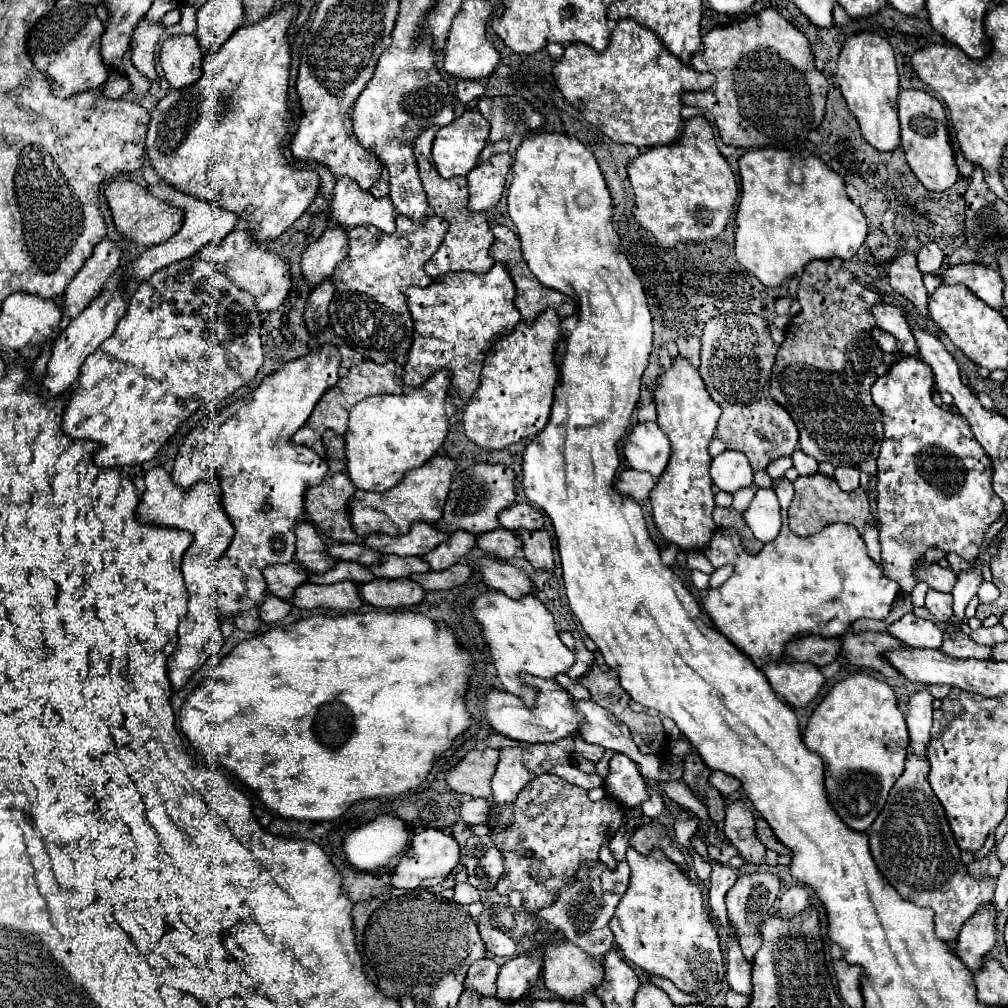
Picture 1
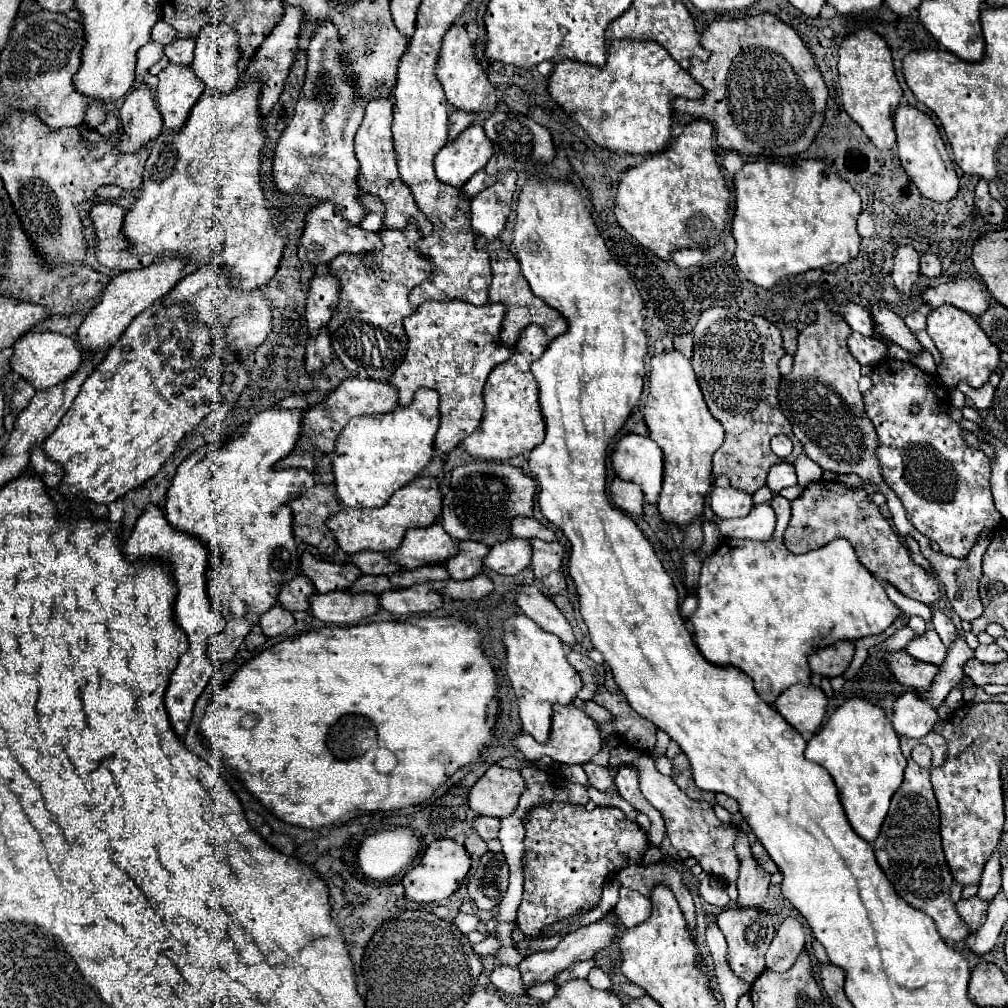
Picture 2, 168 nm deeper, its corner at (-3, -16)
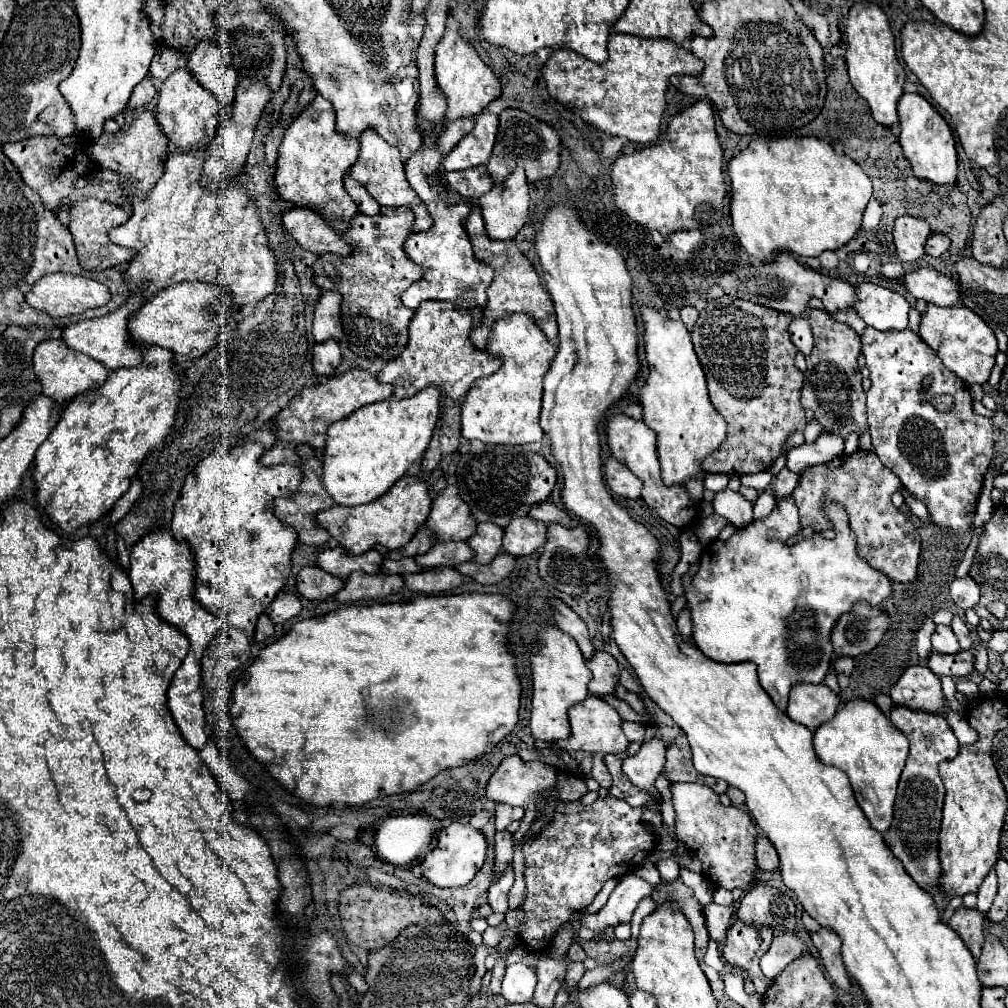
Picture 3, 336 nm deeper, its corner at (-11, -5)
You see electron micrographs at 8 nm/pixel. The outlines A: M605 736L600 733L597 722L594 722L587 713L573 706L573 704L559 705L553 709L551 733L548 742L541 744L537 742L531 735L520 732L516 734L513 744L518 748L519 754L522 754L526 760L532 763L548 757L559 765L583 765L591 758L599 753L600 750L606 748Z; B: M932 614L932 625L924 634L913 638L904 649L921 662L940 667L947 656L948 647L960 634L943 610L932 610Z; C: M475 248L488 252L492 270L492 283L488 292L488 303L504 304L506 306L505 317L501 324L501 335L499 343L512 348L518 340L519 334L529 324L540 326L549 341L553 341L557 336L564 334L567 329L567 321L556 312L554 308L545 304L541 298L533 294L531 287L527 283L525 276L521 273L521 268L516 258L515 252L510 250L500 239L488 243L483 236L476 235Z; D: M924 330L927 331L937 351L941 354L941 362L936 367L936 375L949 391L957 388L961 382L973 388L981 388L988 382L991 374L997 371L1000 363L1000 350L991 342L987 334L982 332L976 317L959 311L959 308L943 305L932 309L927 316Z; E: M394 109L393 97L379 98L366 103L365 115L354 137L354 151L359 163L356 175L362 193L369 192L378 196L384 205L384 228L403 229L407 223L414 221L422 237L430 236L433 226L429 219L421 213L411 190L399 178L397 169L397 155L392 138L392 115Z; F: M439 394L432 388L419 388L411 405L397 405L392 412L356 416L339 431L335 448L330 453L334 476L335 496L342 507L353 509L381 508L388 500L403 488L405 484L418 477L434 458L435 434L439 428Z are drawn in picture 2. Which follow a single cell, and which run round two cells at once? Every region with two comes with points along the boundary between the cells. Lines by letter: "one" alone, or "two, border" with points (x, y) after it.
A: one
B: two, border (930, 627), (938, 637), (947, 647)
C: one
D: one
E: one
F: one

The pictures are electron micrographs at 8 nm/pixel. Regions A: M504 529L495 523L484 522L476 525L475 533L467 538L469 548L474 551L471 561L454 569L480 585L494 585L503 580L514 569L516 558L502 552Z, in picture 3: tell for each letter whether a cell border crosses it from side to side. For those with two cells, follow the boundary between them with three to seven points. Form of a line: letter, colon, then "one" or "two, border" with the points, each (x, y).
A: two, border (501, 552), (485, 563), (472, 560)

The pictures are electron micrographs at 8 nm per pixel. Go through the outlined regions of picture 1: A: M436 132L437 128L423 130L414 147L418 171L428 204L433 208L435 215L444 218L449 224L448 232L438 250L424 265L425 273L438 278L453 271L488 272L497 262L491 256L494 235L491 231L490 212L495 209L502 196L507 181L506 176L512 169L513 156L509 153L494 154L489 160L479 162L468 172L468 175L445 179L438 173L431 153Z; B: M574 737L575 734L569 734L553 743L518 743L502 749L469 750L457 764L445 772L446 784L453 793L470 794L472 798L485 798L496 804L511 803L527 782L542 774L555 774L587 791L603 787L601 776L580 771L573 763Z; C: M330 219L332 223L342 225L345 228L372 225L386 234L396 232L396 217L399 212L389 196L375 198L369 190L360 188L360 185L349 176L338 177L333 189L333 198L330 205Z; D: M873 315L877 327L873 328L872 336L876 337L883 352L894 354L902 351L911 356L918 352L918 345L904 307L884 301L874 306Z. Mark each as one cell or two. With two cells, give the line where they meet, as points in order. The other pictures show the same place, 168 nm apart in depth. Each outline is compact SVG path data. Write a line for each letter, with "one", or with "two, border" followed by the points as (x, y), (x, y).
A: two, border (465, 176), (468, 191), (467, 206), (473, 211), (487, 210), (489, 212)
B: two, border (499, 749), (495, 770), (490, 780), (490, 799)
C: one
D: two, border (876, 327), (891, 333), (897, 340), (899, 350)

